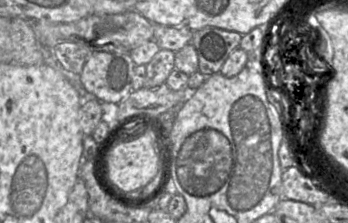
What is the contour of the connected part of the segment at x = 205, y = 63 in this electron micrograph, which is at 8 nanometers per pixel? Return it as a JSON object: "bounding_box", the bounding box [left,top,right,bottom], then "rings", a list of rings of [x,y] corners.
{"bounding_box":[191,27,242,77],"rings":[[[215,27],[193,31],[191,44],[198,56],[198,71],[208,77],[220,72],[233,50],[239,47],[242,35]]]}

